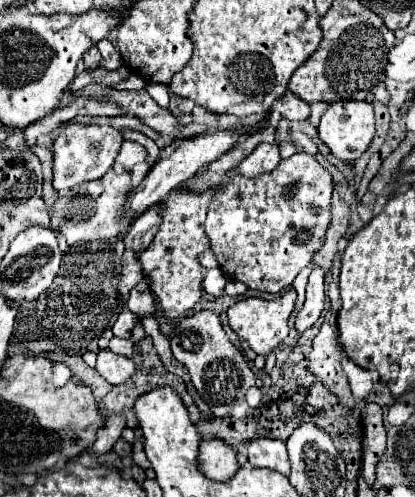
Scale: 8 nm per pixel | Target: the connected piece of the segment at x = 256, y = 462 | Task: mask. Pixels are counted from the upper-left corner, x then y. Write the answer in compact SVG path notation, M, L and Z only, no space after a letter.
M256 439L248 443L248 461L252 467L268 467L284 477L290 475L290 463L288 463L288 451L284 441L274 439Z

